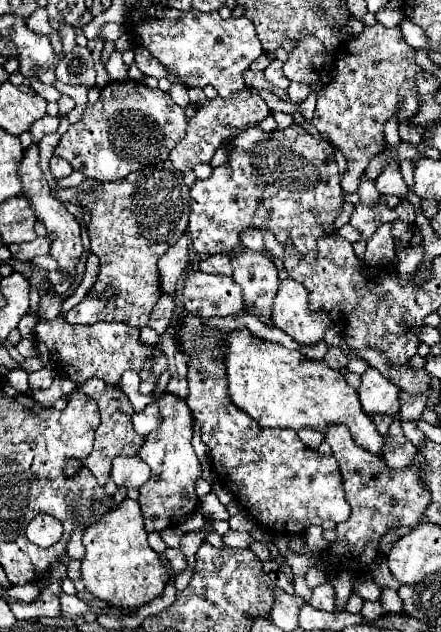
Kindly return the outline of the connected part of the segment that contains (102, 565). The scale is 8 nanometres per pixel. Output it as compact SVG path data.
M124 498L114 510L106 512L100 522L88 526L82 536L86 548L82 580L86 588L96 598L122 608L124 614L130 614L134 608L160 596L168 582L168 574L160 564L158 554L150 548L146 536L140 506L132 498Z

